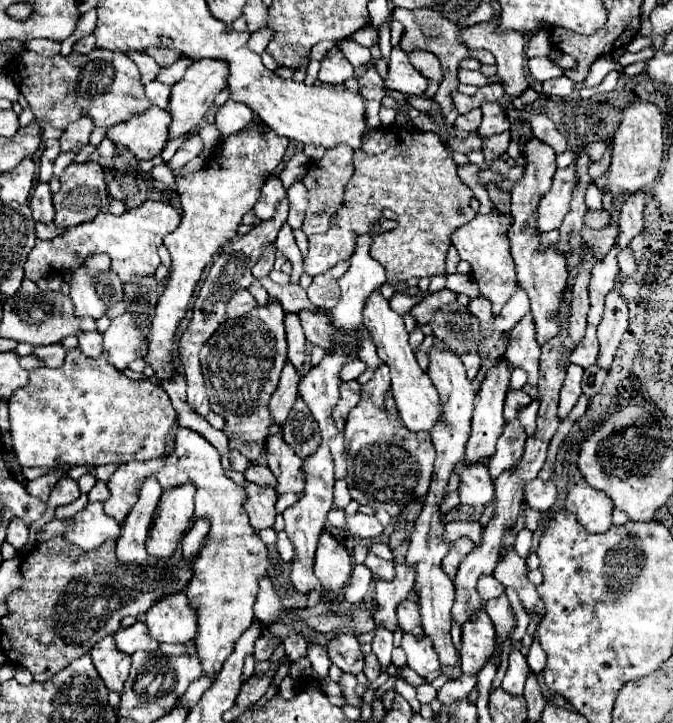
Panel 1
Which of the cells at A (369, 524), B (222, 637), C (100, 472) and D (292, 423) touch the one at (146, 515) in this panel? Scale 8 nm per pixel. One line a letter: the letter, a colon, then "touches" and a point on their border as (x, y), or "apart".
A: apart
B: touches (139, 492)
C: apart
D: apart

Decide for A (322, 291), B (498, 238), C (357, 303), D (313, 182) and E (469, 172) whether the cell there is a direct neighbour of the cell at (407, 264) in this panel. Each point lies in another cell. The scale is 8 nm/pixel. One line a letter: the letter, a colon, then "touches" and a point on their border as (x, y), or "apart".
A: touches (329, 267)
B: touches (460, 226)
C: touches (376, 259)
D: touches (343, 199)
E: touches (460, 178)

